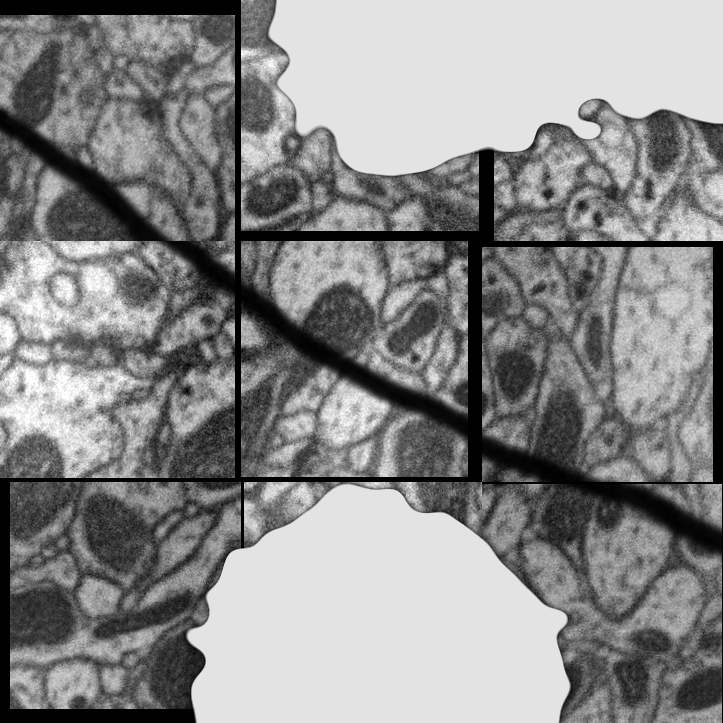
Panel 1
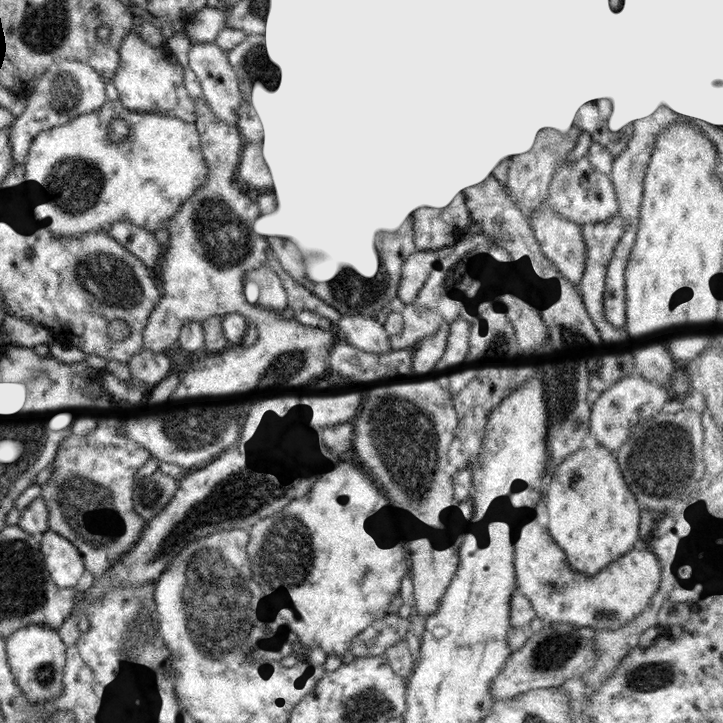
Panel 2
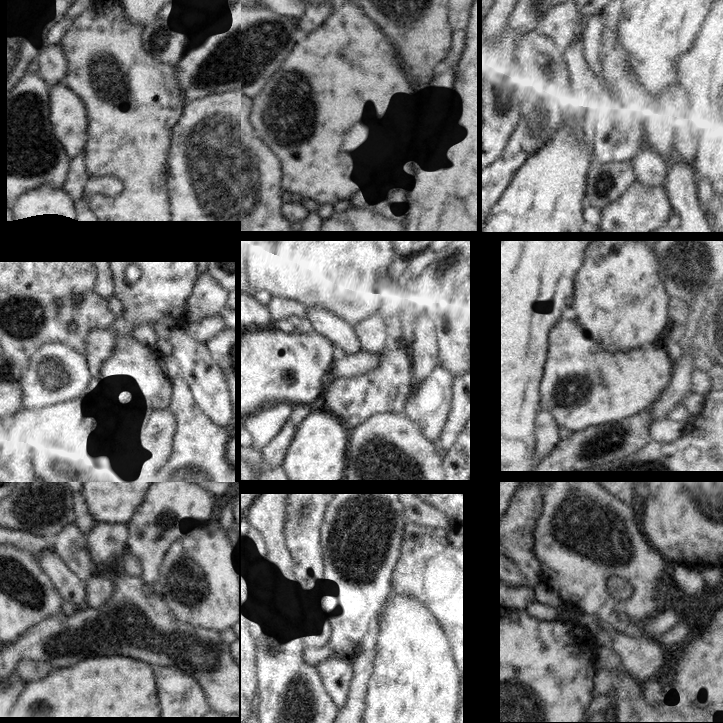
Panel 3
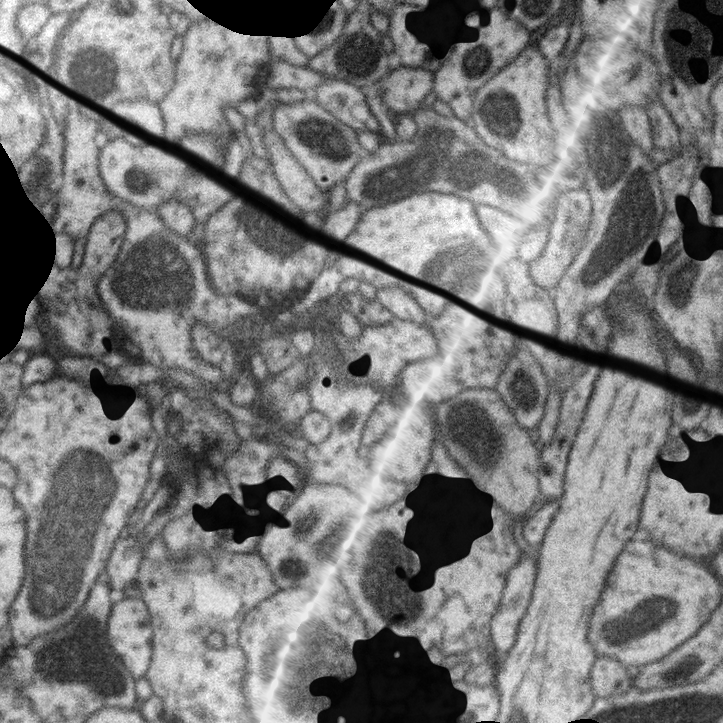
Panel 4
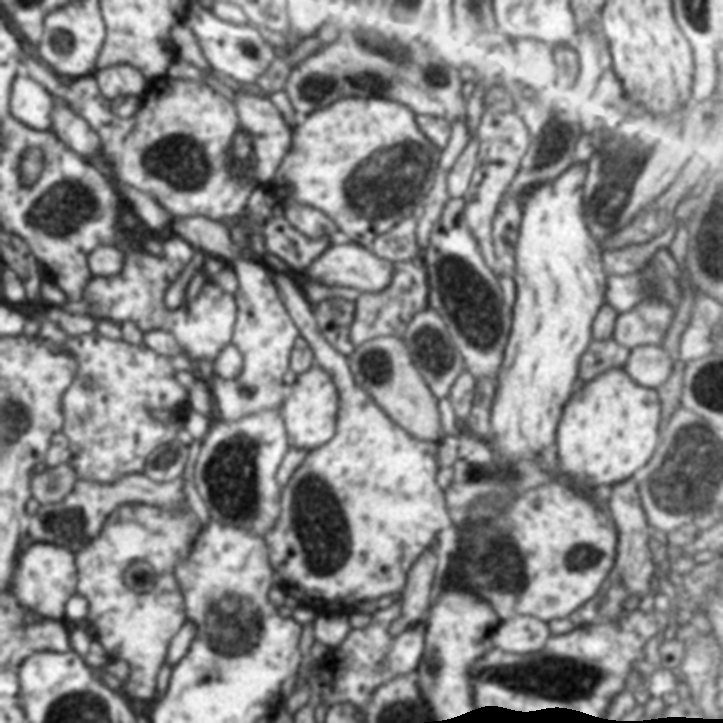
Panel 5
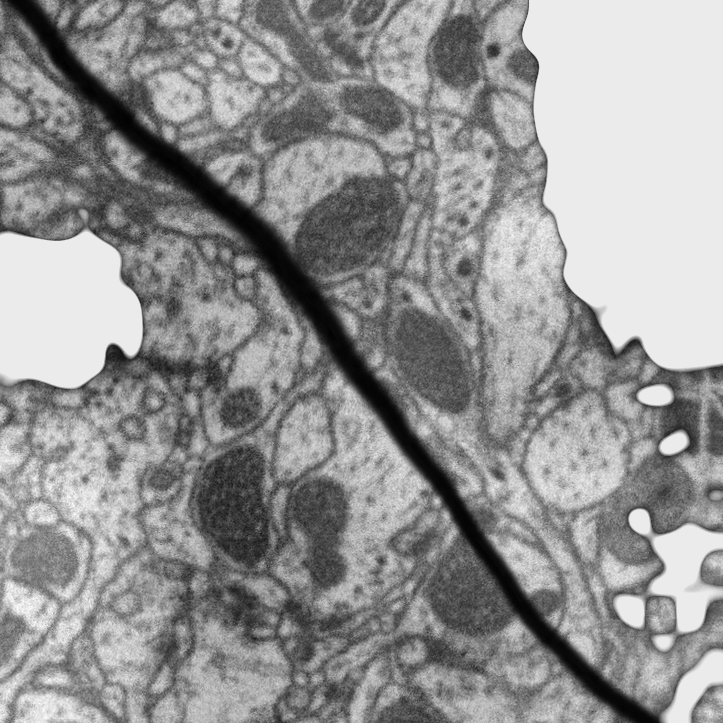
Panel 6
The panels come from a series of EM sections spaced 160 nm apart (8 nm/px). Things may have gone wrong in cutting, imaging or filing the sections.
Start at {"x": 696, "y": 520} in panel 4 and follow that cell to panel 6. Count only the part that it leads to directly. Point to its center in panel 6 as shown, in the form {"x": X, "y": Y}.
{"x": 577, "y": 458}

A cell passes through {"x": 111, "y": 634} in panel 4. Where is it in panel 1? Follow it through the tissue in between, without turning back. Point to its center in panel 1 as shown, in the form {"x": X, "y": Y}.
{"x": 98, "y": 597}

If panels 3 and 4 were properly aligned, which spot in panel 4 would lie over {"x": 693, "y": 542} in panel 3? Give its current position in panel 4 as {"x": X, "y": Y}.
{"x": 264, "y": 292}

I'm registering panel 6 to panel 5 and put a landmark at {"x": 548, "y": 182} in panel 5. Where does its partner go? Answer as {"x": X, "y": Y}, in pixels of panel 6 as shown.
{"x": 508, "y": 224}

